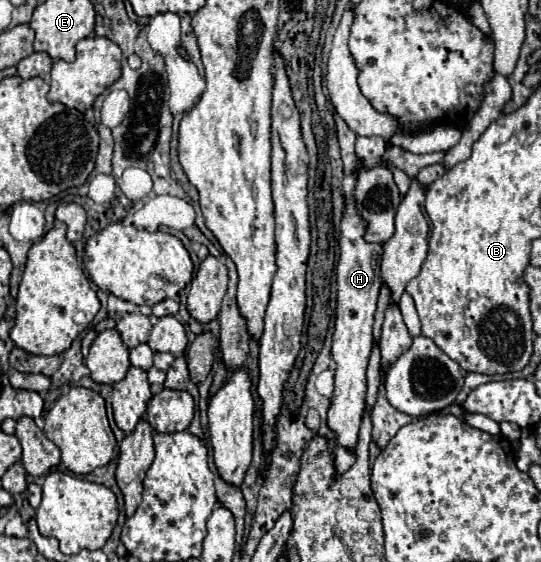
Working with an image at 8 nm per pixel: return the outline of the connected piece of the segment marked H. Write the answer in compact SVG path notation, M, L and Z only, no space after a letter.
M348 204L342 218L340 234L340 258L336 266L338 282L338 306L336 306L336 330L332 334L332 360L336 362L334 370L334 394L328 408L328 428L336 436L336 444L356 452L360 420L364 414L364 396L366 396L366 366L372 350L372 324L376 312L376 300L380 292L380 244L368 244L364 236L366 222L356 214L354 204Z

